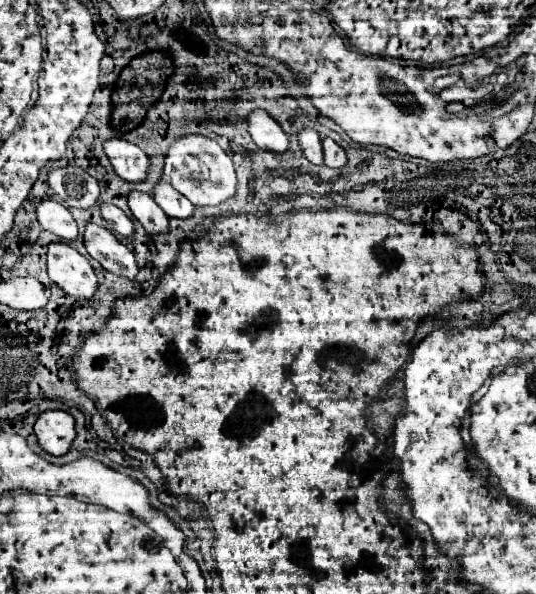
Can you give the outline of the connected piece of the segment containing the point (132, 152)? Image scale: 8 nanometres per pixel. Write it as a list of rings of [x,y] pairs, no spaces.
[[[113,138],[103,144],[103,150],[105,150],[111,166],[123,180],[127,180],[127,182],[145,180],[147,170],[149,170],[149,158],[139,146],[127,142],[127,140]]]

